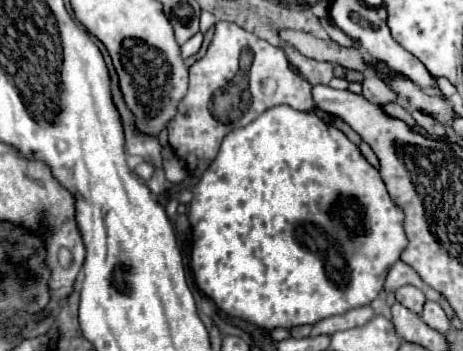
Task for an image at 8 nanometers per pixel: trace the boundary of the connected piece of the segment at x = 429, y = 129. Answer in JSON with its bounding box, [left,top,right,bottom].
[411,111,447,139]

